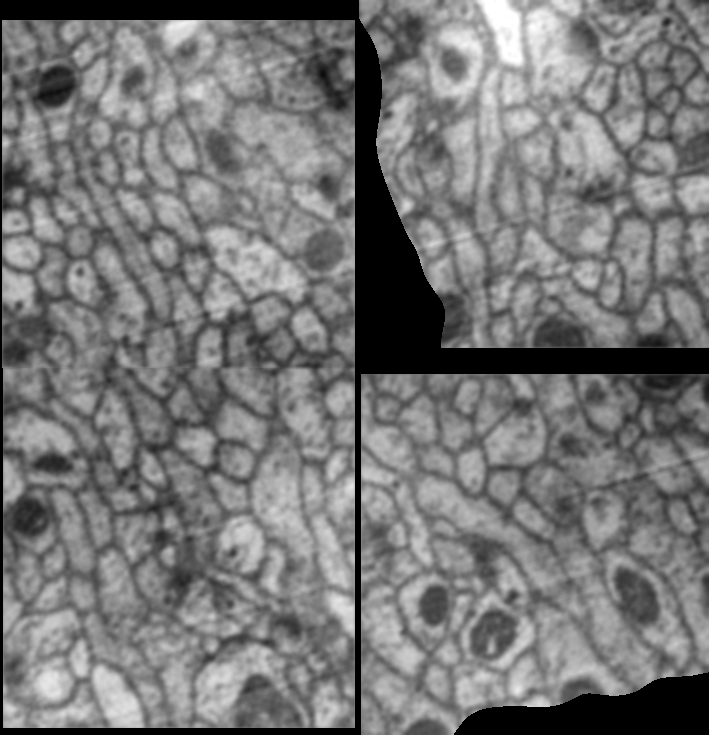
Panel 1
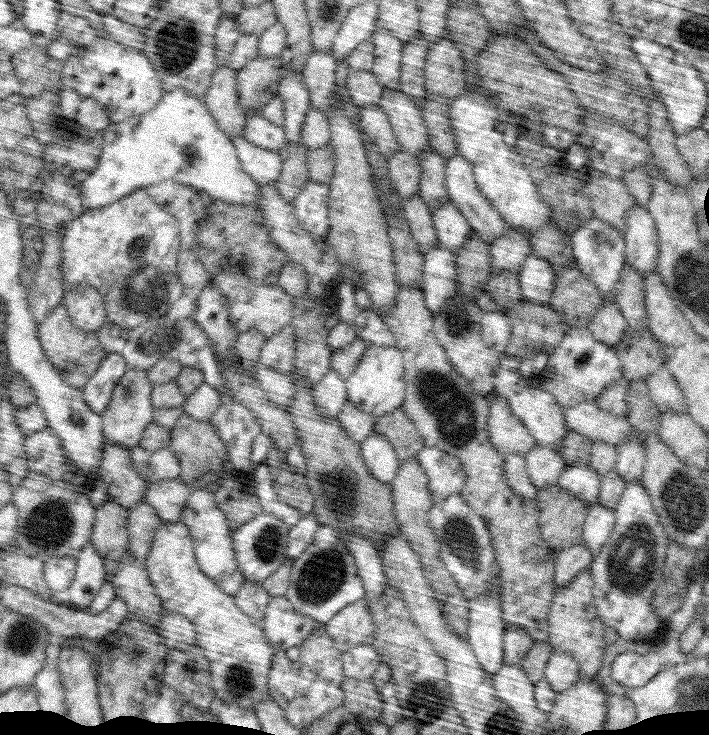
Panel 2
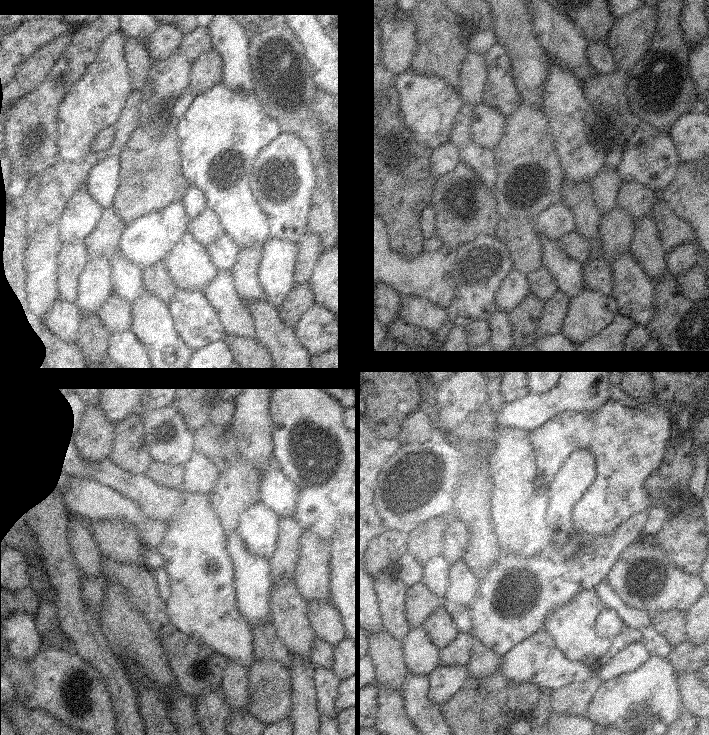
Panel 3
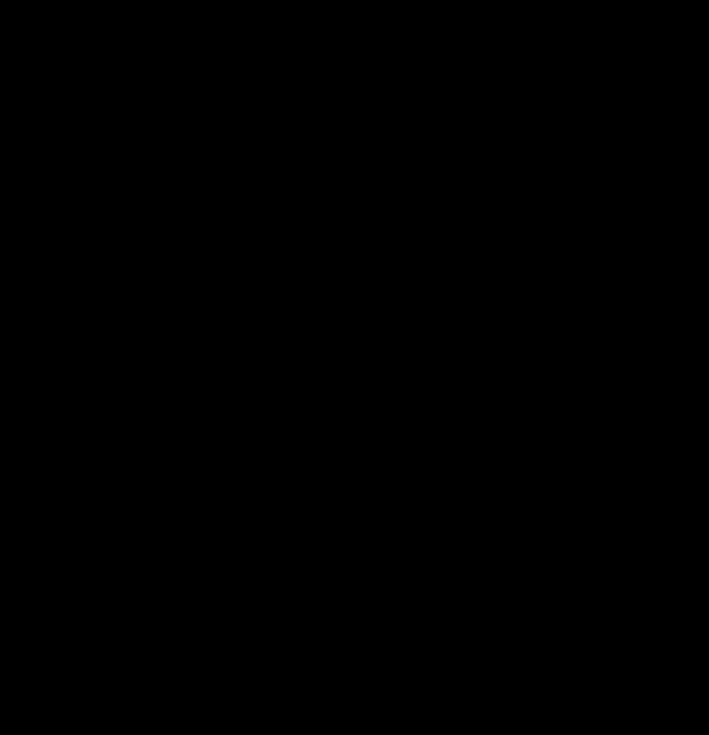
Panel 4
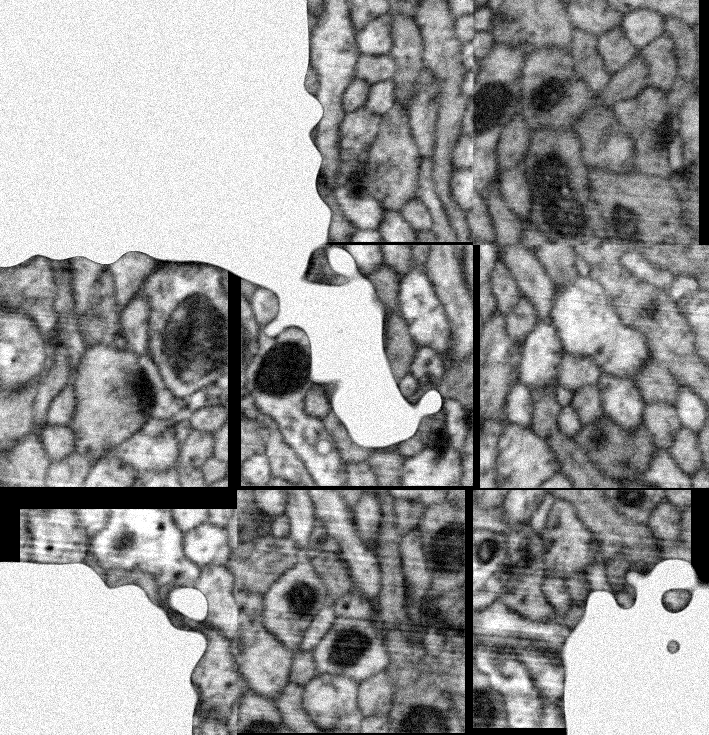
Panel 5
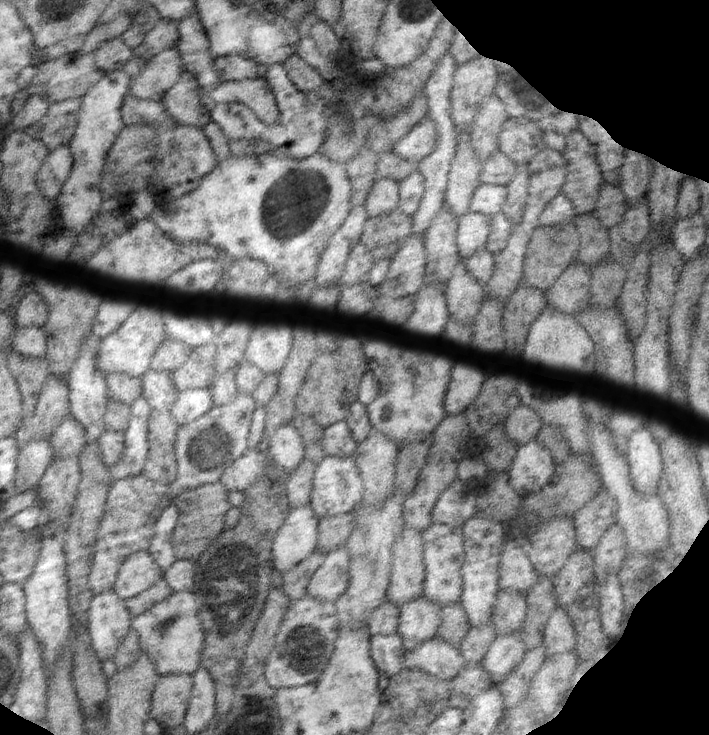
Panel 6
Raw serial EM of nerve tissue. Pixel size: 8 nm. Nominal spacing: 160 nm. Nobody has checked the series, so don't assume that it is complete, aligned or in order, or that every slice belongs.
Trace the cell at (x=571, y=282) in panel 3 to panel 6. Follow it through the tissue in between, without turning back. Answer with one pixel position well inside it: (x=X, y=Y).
(x=134, y=457)

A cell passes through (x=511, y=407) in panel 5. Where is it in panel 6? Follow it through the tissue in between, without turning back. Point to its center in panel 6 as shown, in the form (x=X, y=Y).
(x=466, y=378)

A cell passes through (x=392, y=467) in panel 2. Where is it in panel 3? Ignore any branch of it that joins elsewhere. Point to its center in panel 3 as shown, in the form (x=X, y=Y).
(x=429, y=274)

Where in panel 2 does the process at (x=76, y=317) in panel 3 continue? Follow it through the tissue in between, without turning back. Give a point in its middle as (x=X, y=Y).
(x=665, y=394)

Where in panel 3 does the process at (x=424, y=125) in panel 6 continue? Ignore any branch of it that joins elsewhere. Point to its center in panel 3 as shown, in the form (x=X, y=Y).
(x=444, y=681)

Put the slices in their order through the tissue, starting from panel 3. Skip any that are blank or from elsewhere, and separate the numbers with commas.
3, 6, 2, 1, 5

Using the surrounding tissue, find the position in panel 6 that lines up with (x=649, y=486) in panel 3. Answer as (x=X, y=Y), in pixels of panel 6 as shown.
(x=128, y=241)

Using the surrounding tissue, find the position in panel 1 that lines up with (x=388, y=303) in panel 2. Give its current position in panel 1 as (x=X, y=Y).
(x=156, y=364)

